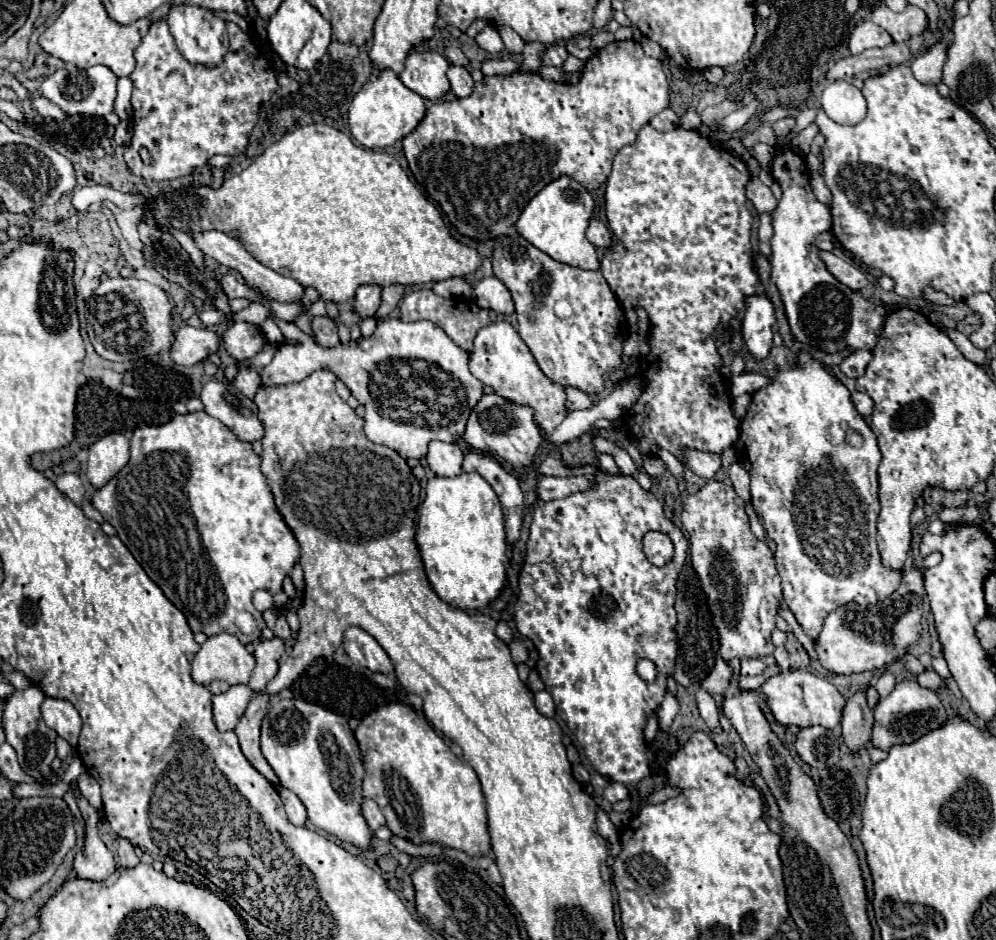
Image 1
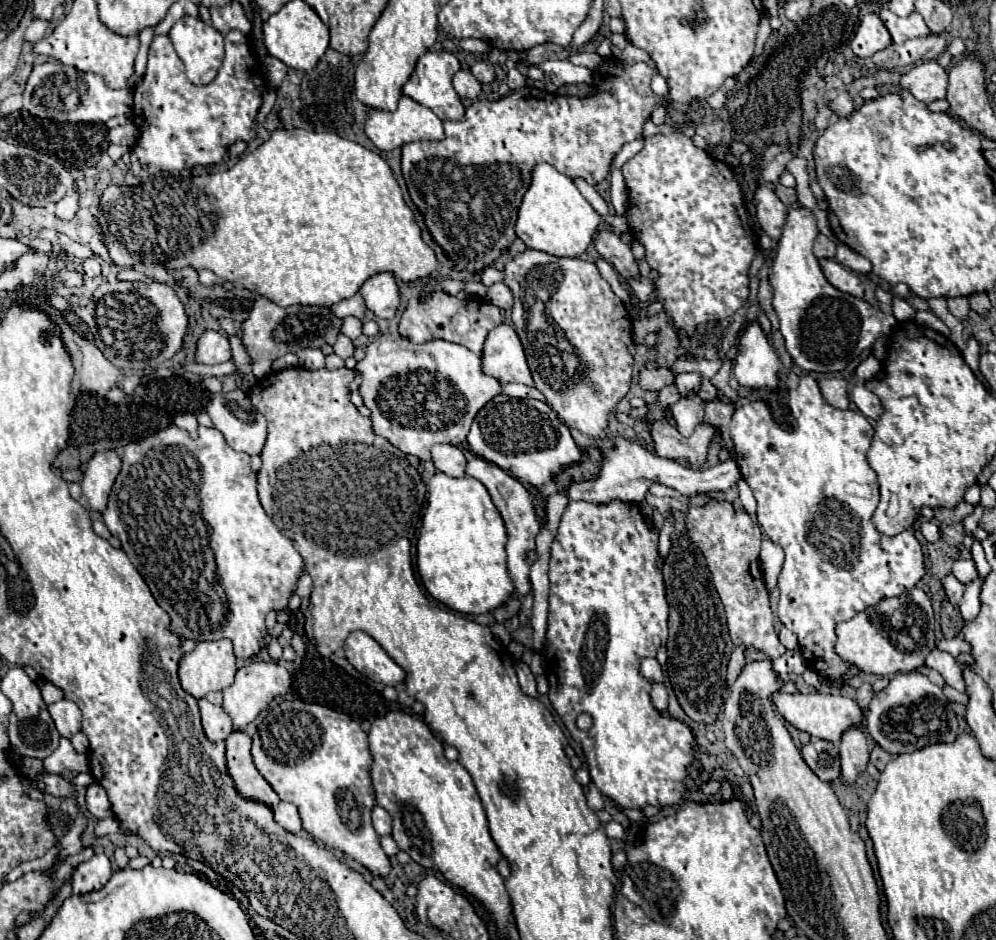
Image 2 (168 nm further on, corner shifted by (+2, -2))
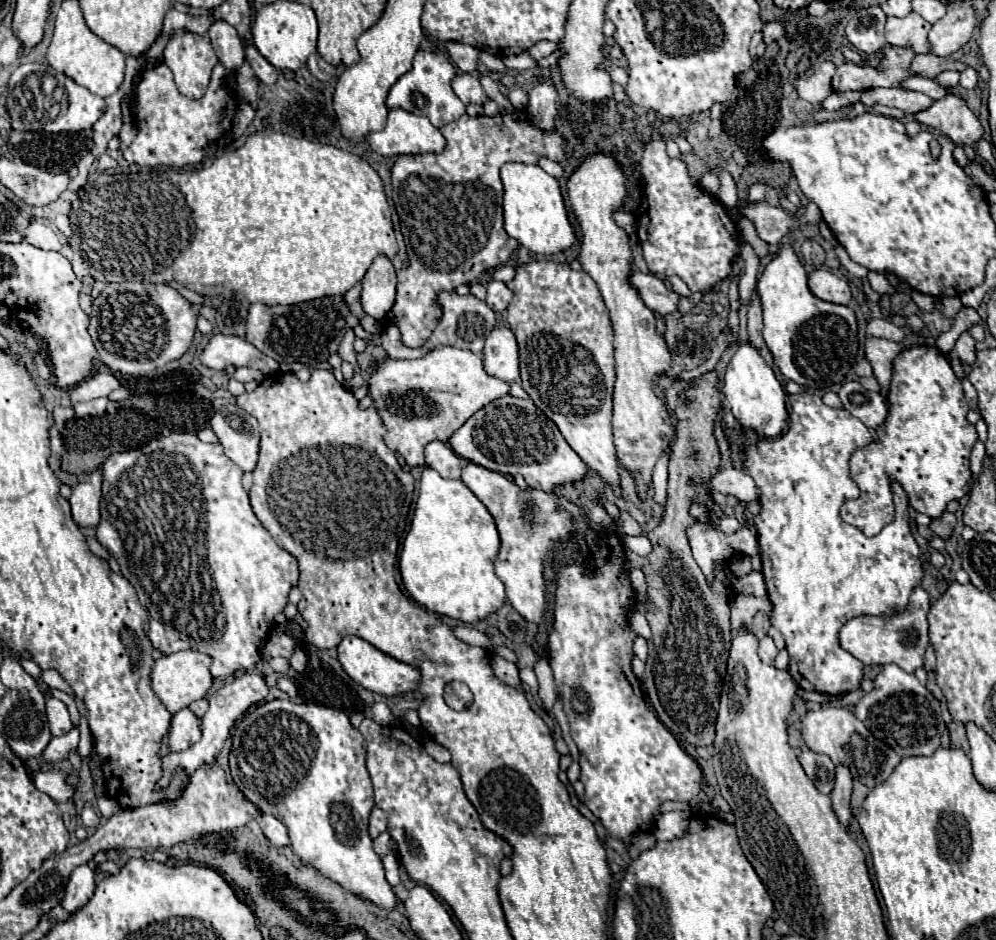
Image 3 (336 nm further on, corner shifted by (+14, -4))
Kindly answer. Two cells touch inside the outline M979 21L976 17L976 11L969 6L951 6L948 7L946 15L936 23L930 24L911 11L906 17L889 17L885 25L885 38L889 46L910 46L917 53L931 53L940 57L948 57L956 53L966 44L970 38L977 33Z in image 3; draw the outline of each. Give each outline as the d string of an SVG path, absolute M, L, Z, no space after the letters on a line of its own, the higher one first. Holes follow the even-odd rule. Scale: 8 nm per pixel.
M948 7L946 15L932 24L928 34L931 44L929 53L943 58L956 53L976 35L978 25L973 7Z
M911 11L906 17L889 17L885 25L885 38L889 46L910 46L917 53L929 53L931 44L928 34L932 24Z

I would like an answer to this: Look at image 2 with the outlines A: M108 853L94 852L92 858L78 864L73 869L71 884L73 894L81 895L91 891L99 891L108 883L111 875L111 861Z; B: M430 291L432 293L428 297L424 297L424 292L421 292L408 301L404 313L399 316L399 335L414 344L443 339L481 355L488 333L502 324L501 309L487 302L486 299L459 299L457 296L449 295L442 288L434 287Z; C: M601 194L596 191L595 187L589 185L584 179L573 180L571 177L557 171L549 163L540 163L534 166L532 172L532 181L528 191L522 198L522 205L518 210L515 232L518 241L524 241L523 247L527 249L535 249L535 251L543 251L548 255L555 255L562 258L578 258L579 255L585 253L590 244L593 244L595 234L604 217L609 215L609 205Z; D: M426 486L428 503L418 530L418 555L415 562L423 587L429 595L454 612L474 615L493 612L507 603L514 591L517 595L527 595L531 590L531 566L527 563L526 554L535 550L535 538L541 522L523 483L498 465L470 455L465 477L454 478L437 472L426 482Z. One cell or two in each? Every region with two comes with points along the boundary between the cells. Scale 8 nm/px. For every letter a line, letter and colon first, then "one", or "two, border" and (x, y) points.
A: one
B: one
C: two, border (574, 180), (573, 182), (579, 192), (603, 218)
D: two, border (465, 476), (473, 476), (483, 484), (504, 523), (506, 568), (515, 590)

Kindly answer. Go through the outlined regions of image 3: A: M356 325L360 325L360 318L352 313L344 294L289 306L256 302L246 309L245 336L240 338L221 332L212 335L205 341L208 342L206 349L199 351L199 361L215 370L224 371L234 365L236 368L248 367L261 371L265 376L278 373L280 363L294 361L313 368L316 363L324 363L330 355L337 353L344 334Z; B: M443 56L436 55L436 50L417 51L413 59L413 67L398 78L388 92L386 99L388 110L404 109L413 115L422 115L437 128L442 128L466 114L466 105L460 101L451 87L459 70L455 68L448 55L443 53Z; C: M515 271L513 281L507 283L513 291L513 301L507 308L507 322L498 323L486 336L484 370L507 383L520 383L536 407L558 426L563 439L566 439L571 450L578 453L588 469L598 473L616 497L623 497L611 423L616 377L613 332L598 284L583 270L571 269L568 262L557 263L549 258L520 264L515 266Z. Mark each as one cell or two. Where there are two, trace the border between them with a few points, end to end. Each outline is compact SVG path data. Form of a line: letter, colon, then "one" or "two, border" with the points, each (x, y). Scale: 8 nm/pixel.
A: two, border (244, 336), (261, 351), (278, 364)
B: one
C: two, border (506, 323), (513, 332), (517, 343), (520, 382)

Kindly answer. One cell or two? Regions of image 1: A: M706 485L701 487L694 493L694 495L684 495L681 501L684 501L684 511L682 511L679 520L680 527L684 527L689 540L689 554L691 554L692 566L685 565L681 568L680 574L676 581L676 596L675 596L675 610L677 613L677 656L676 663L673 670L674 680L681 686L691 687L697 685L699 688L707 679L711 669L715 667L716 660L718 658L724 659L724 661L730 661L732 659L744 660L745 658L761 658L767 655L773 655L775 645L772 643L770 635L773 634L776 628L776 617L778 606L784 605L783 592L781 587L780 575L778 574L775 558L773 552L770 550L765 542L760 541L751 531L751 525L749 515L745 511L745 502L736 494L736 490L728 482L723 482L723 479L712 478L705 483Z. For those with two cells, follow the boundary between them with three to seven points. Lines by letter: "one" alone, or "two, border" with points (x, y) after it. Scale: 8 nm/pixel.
A: two, border (692, 565), (698, 575), (699, 585), (706, 596), (711, 620), (718, 632), (719, 657)

